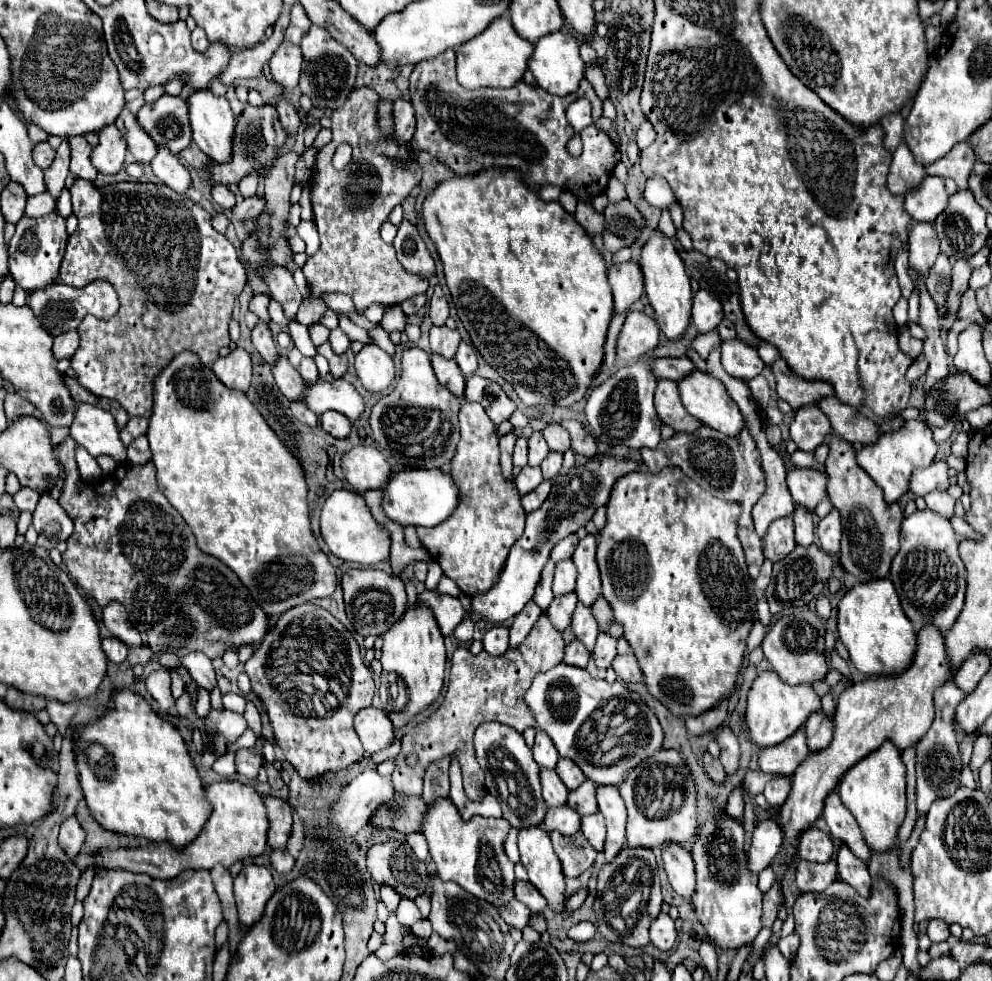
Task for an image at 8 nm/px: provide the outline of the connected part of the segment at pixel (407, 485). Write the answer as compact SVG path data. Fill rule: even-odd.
M409 469L391 475L387 487L387 495L383 499L383 509L389 519L401 525L423 525L433 527L437 523L443 523L459 503L459 487L453 481L451 473L445 473L441 469Z

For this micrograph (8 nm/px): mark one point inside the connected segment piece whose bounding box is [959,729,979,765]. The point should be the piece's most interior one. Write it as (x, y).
(966, 746)

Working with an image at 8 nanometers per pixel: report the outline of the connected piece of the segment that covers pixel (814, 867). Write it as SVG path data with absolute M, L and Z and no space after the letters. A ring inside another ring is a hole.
M831 859L827 863L811 863L808 861L797 861L797 885L801 891L821 893L827 885L835 883L839 879L837 863Z

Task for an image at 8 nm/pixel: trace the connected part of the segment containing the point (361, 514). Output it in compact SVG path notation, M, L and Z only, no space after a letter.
M339 489L333 491L333 495L329 495L329 499L321 509L321 535L329 551L339 559L359 565L375 565L389 559L389 545L391 545L389 531L385 533L385 527L373 519L365 499L355 491Z

